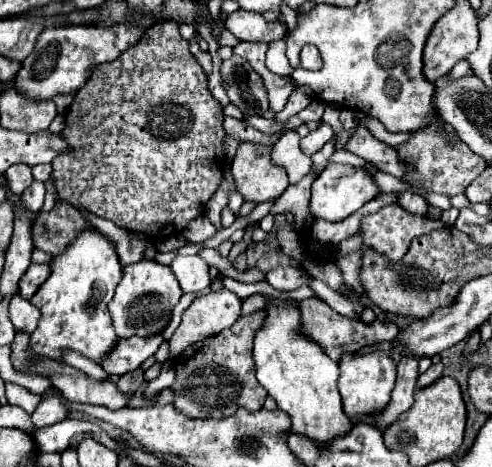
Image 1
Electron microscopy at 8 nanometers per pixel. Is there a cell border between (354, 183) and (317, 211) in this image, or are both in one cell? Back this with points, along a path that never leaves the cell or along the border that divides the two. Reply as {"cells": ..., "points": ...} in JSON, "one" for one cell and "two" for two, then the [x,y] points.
{"cells":"one","points":[[334,202]]}

